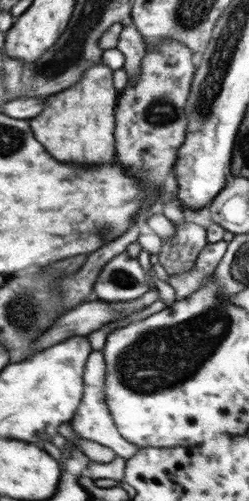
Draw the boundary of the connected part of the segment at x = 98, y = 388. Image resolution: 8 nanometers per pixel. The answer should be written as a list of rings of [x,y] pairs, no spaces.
[[[93,351],[88,357],[87,370],[84,372],[84,395],[81,399],[79,410],[70,421],[71,427],[80,438],[93,440],[107,448],[111,448],[121,458],[133,458],[133,454],[137,454],[136,444],[131,444],[126,438],[120,435],[120,432],[114,426],[111,414],[109,413],[107,402],[105,402],[105,394],[103,389],[105,377],[105,362],[103,352]]]

